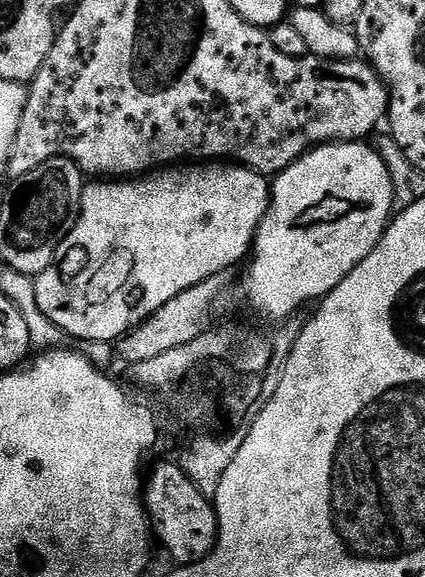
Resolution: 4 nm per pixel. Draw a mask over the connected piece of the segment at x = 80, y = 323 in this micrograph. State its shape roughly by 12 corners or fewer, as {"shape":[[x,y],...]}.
{"shape":[[239,164],[92,180],[38,308],[111,342],[249,257]]}

